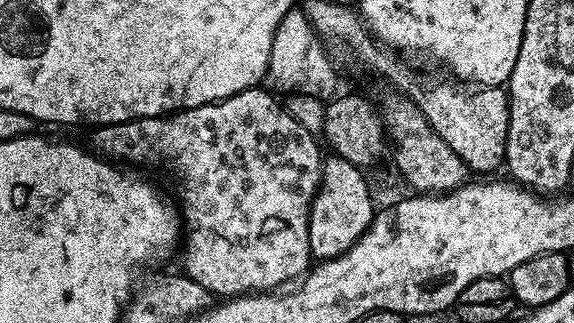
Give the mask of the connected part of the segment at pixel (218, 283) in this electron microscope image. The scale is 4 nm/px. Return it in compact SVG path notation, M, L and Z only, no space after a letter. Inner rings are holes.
M257 86L247 88L230 98L219 100L206 106L185 108L183 112L151 116L150 118L131 120L121 124L102 124L93 131L96 133L92 136L92 144L90 143L91 151L98 156L103 156L109 162L119 162L124 166L143 166L145 169L160 168L163 164L169 164L172 167L172 176L176 179L177 186L180 187L178 212L182 217L183 275L194 278L194 282L202 282L202 286L206 286L206 290L216 298L231 298L258 292L272 292L279 289L276 287L279 284L286 283L287 280L293 279L292 281L295 281L297 278L303 277L310 268L312 251L310 250L310 238L308 237L308 207L312 204L314 194L320 188L321 145L318 143L318 140L318 145L316 145L316 140L312 137L311 130L302 121L295 120L275 98L277 99L267 87Z

